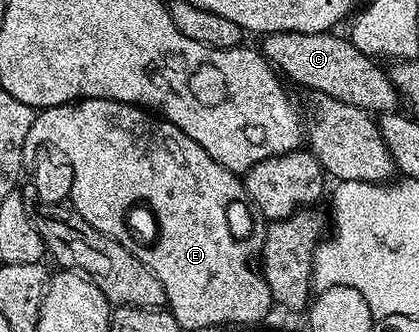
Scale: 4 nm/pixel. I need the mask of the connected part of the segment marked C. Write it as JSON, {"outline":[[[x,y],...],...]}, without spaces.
{"outline":[[[282,31],[281,33],[273,33],[272,35],[262,36],[261,46],[262,55],[267,58],[268,63],[279,72],[280,76],[292,79],[295,83],[300,83],[303,87],[312,87],[312,92],[320,95],[328,95],[337,101],[345,101],[345,105],[357,105],[361,109],[372,113],[391,113],[396,110],[395,106],[400,106],[401,96],[396,91],[390,74],[386,70],[383,71],[378,67],[376,60],[370,55],[361,53],[361,49],[357,49],[351,43],[350,38],[343,39],[339,33],[331,31],[322,31],[321,33],[289,33]]]}

